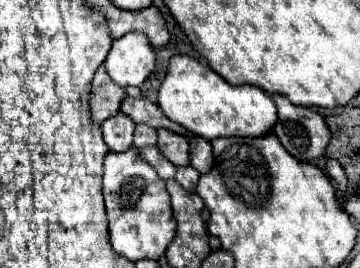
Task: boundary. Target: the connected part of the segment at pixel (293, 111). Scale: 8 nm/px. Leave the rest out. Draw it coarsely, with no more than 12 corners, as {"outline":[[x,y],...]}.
{"outline":[[271,96],[273,132],[303,162],[323,156],[331,138],[323,116]]}

